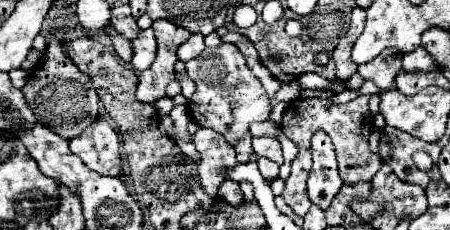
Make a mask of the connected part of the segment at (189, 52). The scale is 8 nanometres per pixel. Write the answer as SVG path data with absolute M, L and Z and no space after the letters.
M192 34L180 48L178 48L178 60L188 62L196 58L204 50L204 36L202 34Z

